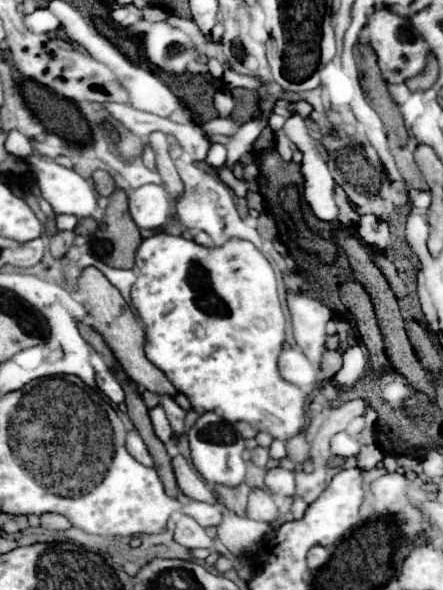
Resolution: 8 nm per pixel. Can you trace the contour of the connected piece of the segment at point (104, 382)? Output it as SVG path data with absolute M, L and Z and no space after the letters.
M111 370L97 372L97 378L95 380L97 380L99 390L103 390L115 404L121 404L125 400L125 392L123 392L121 384L115 380L115 376L113 376Z

